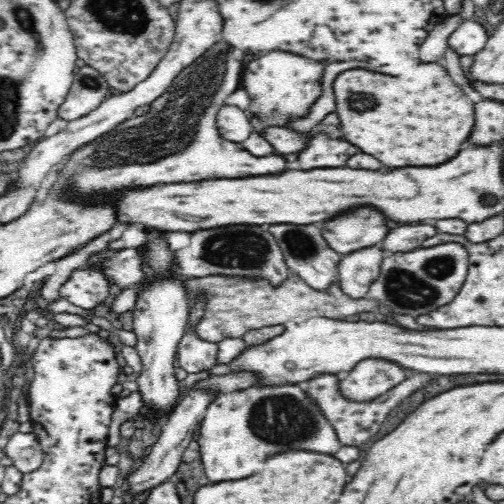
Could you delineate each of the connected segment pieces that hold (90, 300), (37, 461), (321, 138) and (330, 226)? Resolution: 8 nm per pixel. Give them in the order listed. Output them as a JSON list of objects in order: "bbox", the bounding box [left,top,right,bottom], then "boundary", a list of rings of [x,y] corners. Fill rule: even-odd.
[{"bbox":[60,269,108,310],"boundary":[[[94,269],[73,270],[71,277],[60,288],[61,298],[86,310],[96,309],[108,298],[108,279]]]},{"bbox":[5,431,43,474],"boundary":[[[18,431],[11,435],[5,453],[12,458],[14,467],[22,474],[36,470],[43,460],[43,451],[34,432]]]},{"bbox":[297,132,360,170],"boundary":[[[316,132],[316,136],[310,135],[308,146],[304,146],[298,152],[297,158],[302,170],[310,170],[310,168],[340,168],[356,152],[360,152],[360,150],[354,148],[350,142],[346,142],[342,138],[330,138],[330,136],[326,136],[325,132]]]},{"bbox":[315,208,388,255],"boundary":[[[356,208],[315,225],[320,226],[326,243],[343,255],[374,246],[388,234],[386,220],[376,208]]]}]

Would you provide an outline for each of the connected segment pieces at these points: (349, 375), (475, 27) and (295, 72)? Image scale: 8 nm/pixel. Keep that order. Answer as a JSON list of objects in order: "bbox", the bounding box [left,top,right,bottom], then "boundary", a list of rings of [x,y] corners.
[{"bbox":[340,359,408,402],"boundary":[[[388,359],[362,360],[362,364],[356,364],[352,370],[342,374],[340,393],[356,402],[374,400],[406,378],[408,372]]]},{"bbox":[448,19,488,56],"boundary":[[[470,19],[463,21],[450,35],[448,44],[460,55],[475,56],[485,47],[488,37],[487,30],[479,22]]]},{"bbox":[240,50,327,126],"boundary":[[[282,50],[272,51],[249,62],[243,69],[240,86],[246,89],[251,103],[249,110],[274,126],[286,124],[288,118],[308,112],[322,94],[322,77],[327,60],[314,60]]]}]

